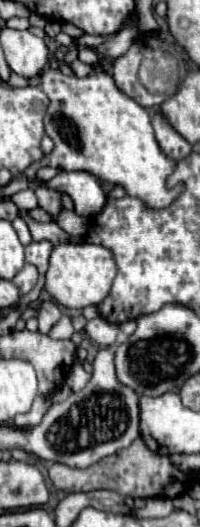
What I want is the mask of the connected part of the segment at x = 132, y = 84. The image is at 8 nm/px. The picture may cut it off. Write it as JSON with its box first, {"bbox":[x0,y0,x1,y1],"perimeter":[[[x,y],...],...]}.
{"bbox":[113,41,167,107],"perimeter":[[[135,41],[125,55],[115,59],[115,63],[113,63],[113,79],[115,79],[115,85],[125,95],[135,99],[139,105],[143,105],[143,107],[159,107],[167,99],[167,95],[149,93],[141,85],[141,81],[137,77],[137,71],[139,71],[141,59],[143,59],[143,47],[145,45],[141,41]]]}

